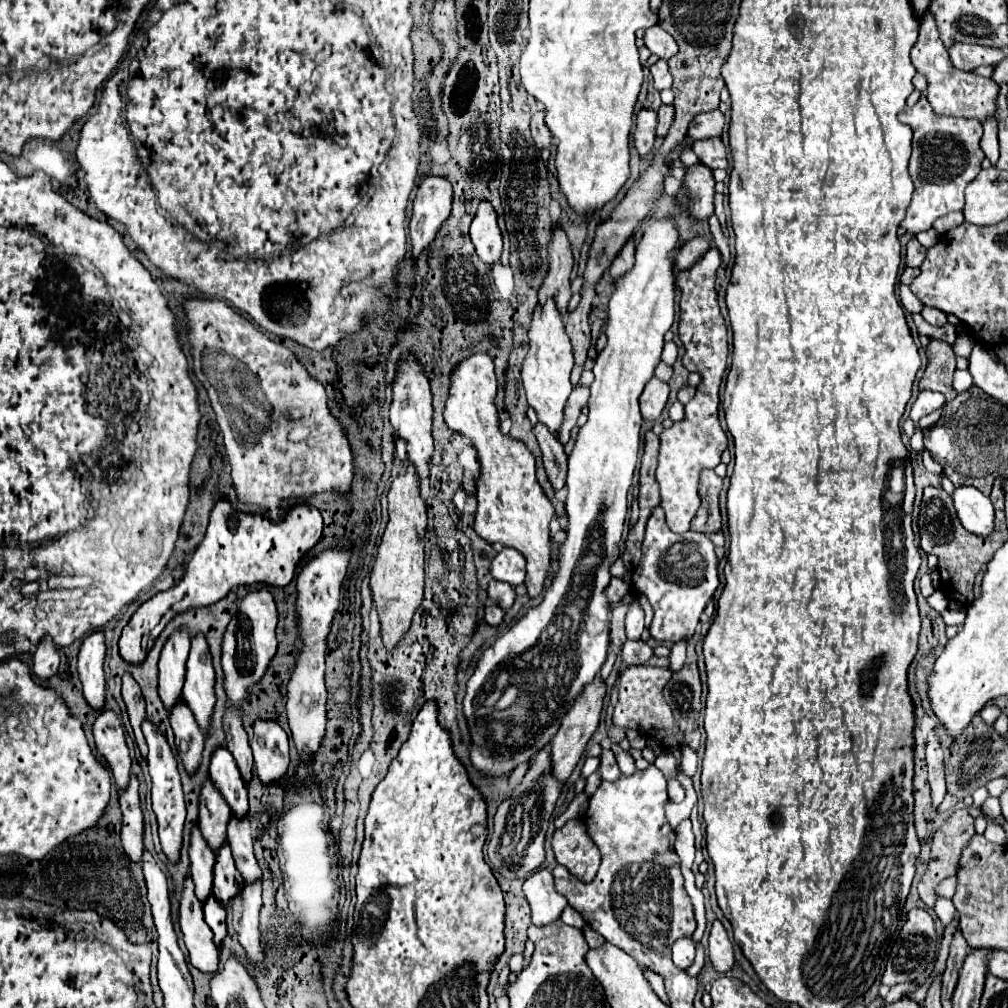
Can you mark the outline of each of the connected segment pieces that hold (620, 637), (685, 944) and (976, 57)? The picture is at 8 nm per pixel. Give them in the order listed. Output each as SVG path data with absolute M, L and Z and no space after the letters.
M616 605L616 609L612 611L610 639L612 639L612 645L616 645L616 647L622 647L624 641L626 641L626 635L624 635L624 617L626 617L626 611L628 611L628 605Z
M680 939L672 945L672 959L674 965L680 969L688 969L694 961L694 941L692 939Z
M956 43L948 49L952 63L960 71L974 71L980 65L998 65L1004 57L1006 51L1002 49L990 49L982 45L968 45L968 43Z

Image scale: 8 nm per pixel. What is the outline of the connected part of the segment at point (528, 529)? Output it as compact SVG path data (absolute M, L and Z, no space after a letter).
M472 355L452 373L452 393L446 403L444 419L450 429L470 437L478 451L480 479L476 481L476 533L488 543L514 547L526 557L528 577L524 585L528 587L530 597L538 597L546 587L552 567L552 539L548 525L554 517L554 507L534 475L534 455L524 443L500 433L494 397L496 377L492 359L488 355Z

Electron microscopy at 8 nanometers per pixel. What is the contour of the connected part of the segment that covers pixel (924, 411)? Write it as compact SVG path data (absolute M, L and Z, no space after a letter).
M920 391L918 399L914 401L912 409L910 409L910 419L918 421L924 415L930 415L932 411L938 411L940 407L944 407L946 399L942 393L934 393L934 391Z

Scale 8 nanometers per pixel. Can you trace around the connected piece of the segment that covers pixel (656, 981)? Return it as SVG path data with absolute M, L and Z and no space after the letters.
M644 969L644 977L646 977L646 981L650 983L650 987L654 989L654 993L656 993L664 1003L669 1004L668 995L664 993L664 981L662 981L662 977L660 977L658 973L648 971L648 969Z

